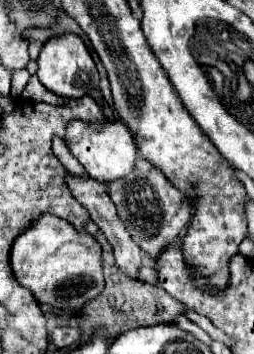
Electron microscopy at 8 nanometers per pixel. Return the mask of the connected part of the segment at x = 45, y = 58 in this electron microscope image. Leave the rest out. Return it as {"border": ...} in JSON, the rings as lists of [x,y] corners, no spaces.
{"border":[[[63,34],[63,36],[47,40],[41,48],[37,64],[39,64],[37,76],[39,76],[41,84],[59,96],[79,98],[79,96],[93,92],[99,86],[99,72],[95,68],[95,62],[93,62],[85,42],[75,34]]]}

